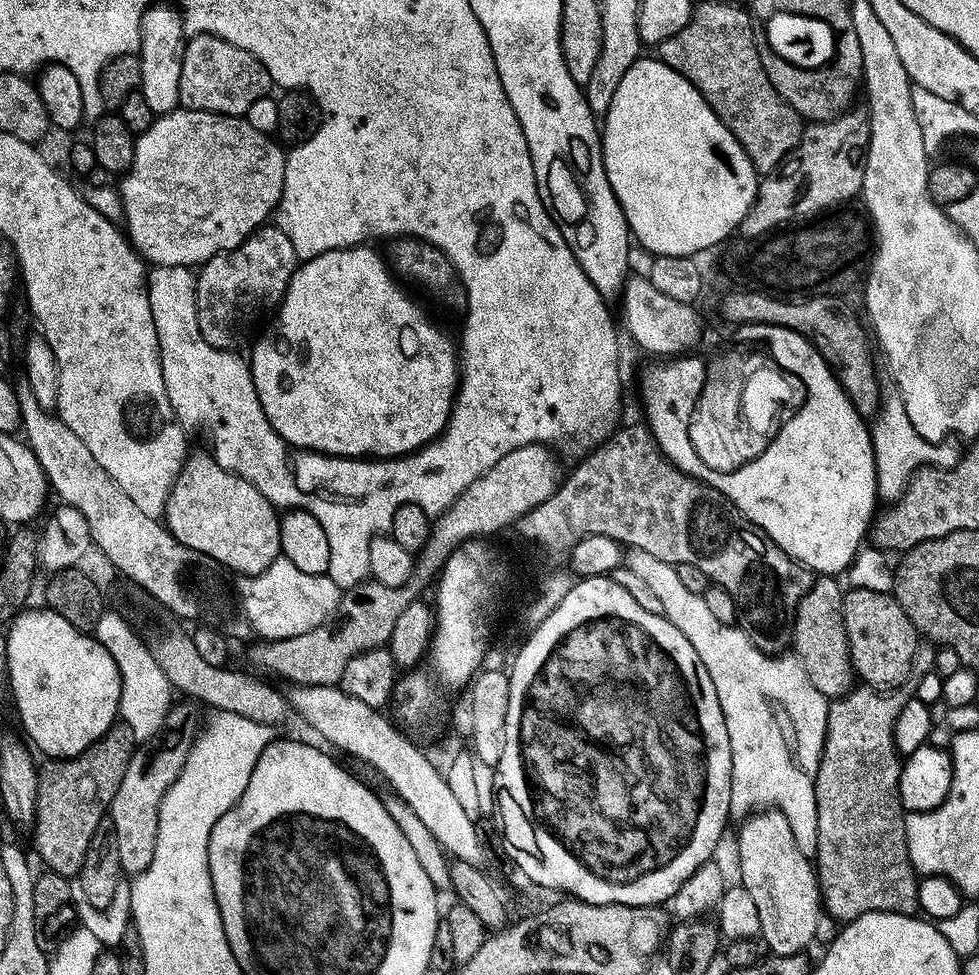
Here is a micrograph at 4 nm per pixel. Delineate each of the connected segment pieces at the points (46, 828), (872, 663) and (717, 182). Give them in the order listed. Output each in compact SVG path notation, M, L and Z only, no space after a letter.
M122 722L112 724L82 754L67 758L48 758L38 768L38 794L36 795L36 822L30 829L32 844L40 855L43 867L49 872L69 878L79 877L82 862L86 858L86 846L90 846L90 838L94 838L94 830L105 823L108 807L112 805L114 794L118 794L118 786L126 774L126 766L130 766L130 758L135 754L138 741L134 738L134 730Z
M849 587L843 593L841 616L844 619L845 634L848 639L848 659L852 662L853 673L859 679L861 676L868 683L865 685L872 690L891 690L901 687L912 672L918 633L910 618L906 618L906 610L902 610L893 593Z
M659 58L638 59L634 62L634 66L630 66L630 70L626 70L622 83L614 94L614 102L610 102L610 110L602 118L602 147L606 178L622 206L624 217L628 223L628 231L634 237L635 243L637 240L646 251L652 252L651 254L656 256L695 257L696 252L704 252L707 248L722 243L731 232L735 233L739 229L742 218L746 218L756 197L758 173L750 162L746 150L742 150L742 146L736 141L734 134L730 134L730 130L726 130L726 126L718 118L718 114L714 114L714 110L710 110L710 106L702 98L702 94L698 94L695 86L686 82L686 78L682 78L682 74L678 74L670 66L666 66Z

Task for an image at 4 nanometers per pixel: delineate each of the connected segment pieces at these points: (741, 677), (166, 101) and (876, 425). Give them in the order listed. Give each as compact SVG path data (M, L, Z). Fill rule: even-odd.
M631 551L626 558L626 567L634 570L634 574L638 574L652 591L662 601L662 614L674 626L678 626L678 630L682 630L682 635L686 637L686 642L690 642L690 646L694 646L694 650L698 653L698 658L702 658L702 666L706 666L706 674L710 674L710 682L714 682L714 690L718 690L718 702L722 706L722 714L726 718L726 734L730 734L730 754L732 755L732 811L733 817L740 816L744 818L753 810L764 810L771 806L773 809L779 810L785 818L790 822L790 830L794 830L794 838L798 842L798 846L802 850L802 854L806 854L809 858L815 857L816 854L816 835L818 834L818 814L816 813L816 803L814 802L814 782L818 774L818 762L822 754L822 746L826 738L826 718L828 717L828 706L830 700L819 693L814 688L813 683L807 678L806 670L800 664L795 655L785 654L772 655L763 652L759 646L752 641L751 636L743 627L736 624L723 624L718 622L718 618L714 618L703 596L694 594L694 590L686 590L686 585L678 579L675 564L667 564L662 558L654 558L654 554L646 554L645 552Z
M153 3L152 7L145 10L140 27L138 55L142 62L142 82L139 93L146 98L146 103L156 116L165 116L167 112L174 112L180 107L180 79L186 33L179 11L171 3L168 4Z
M898 394L885 395L880 401L880 409L870 420L872 434L872 453L874 454L874 466L876 467L876 495L881 501L895 502L904 492L912 473L921 466L935 466L937 468L952 468L960 461L961 449L956 449L952 442L933 442L922 438L918 430L910 422L910 414L906 414L906 406Z

